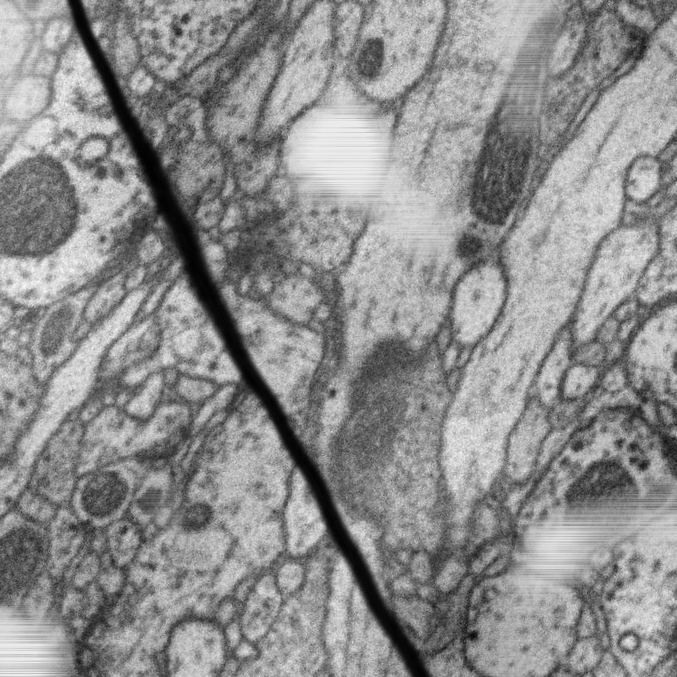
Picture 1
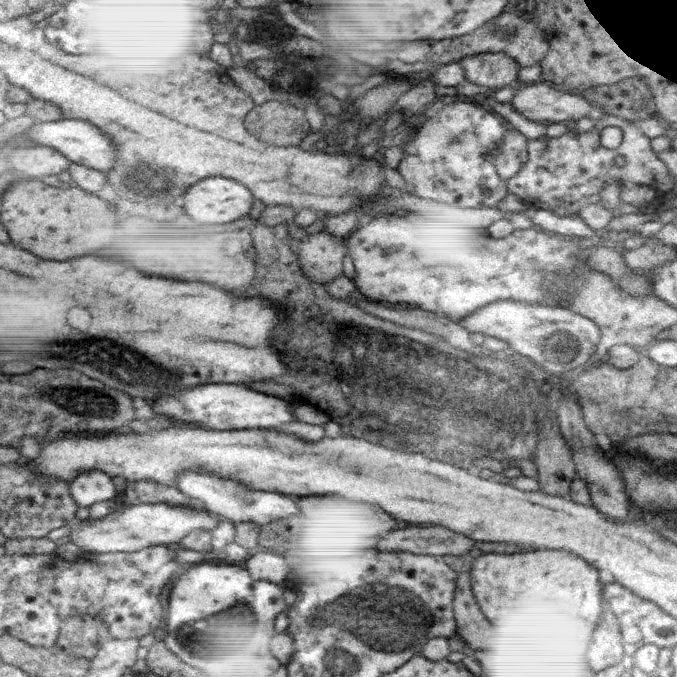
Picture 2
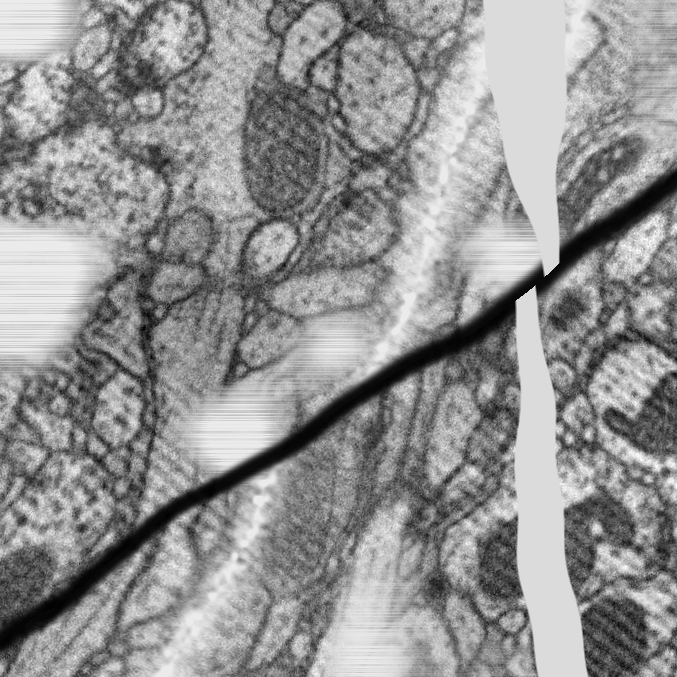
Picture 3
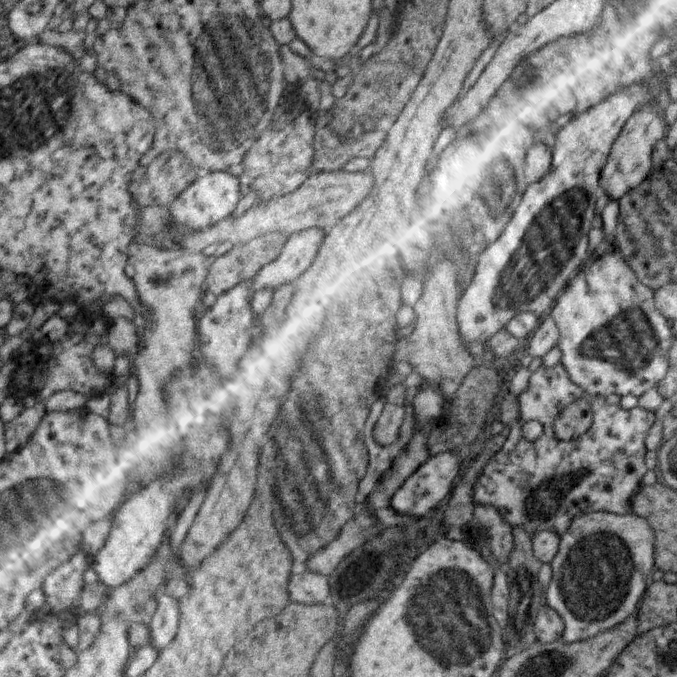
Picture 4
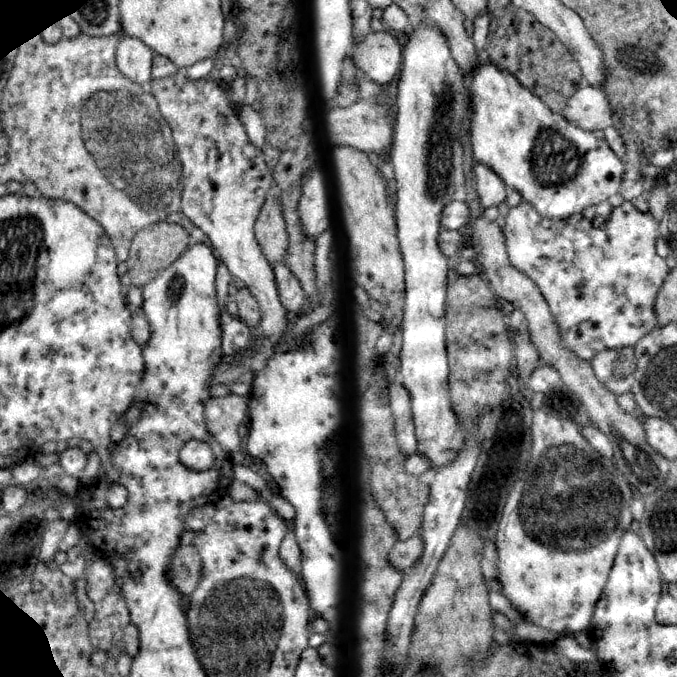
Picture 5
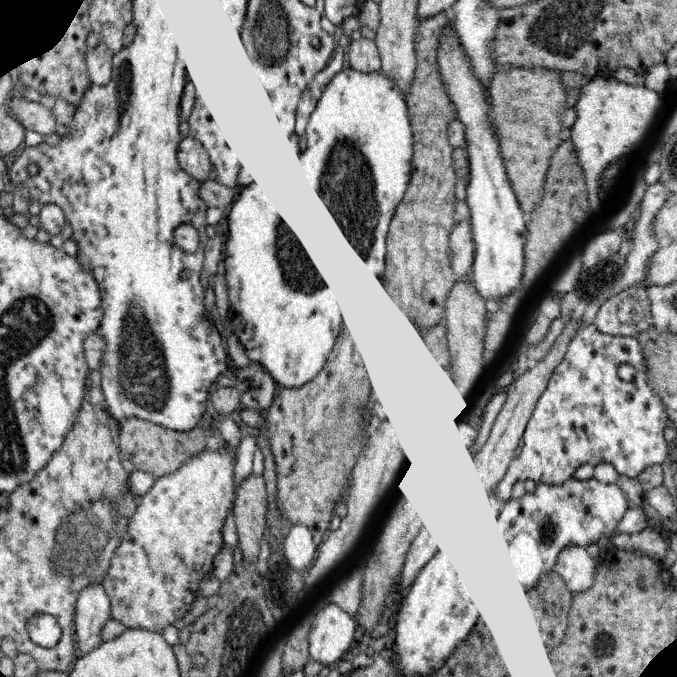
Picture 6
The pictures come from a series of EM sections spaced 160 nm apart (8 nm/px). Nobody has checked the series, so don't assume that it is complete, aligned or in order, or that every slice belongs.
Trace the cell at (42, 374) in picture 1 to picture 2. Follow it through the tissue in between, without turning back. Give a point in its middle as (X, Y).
(523, 42)

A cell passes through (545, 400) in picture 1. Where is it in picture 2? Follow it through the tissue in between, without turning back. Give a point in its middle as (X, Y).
(227, 500)

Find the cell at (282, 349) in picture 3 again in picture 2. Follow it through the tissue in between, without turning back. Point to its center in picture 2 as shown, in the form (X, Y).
(320, 256)

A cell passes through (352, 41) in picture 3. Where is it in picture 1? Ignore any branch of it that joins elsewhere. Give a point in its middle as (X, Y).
(403, 27)

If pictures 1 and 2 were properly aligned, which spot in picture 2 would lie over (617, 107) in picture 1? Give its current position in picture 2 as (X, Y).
(44, 445)

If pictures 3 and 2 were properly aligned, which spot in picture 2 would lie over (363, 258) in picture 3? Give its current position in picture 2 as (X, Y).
(180, 284)

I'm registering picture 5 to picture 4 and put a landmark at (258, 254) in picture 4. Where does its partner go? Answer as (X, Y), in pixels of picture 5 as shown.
(259, 281)

